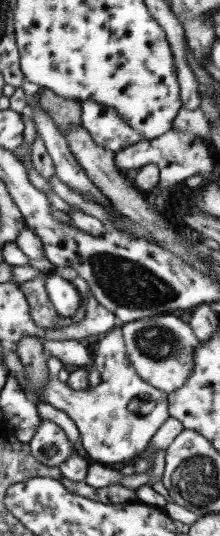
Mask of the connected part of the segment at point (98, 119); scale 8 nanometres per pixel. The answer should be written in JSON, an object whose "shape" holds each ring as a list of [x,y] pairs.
{"shape":[[[84,101],[81,108],[81,126],[90,134],[94,144],[118,153],[144,140],[138,131],[122,119],[116,109],[94,101]]]}

